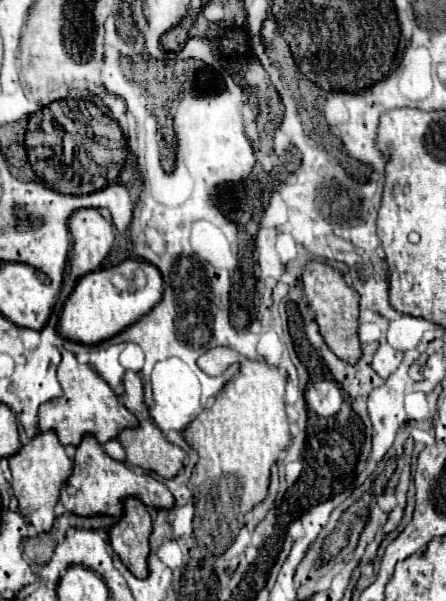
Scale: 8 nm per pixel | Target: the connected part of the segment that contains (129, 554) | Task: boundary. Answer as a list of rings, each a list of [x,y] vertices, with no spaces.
[[[133,496],[123,500],[123,514],[109,530],[109,542],[113,552],[137,578],[147,576],[151,518],[145,504]]]

